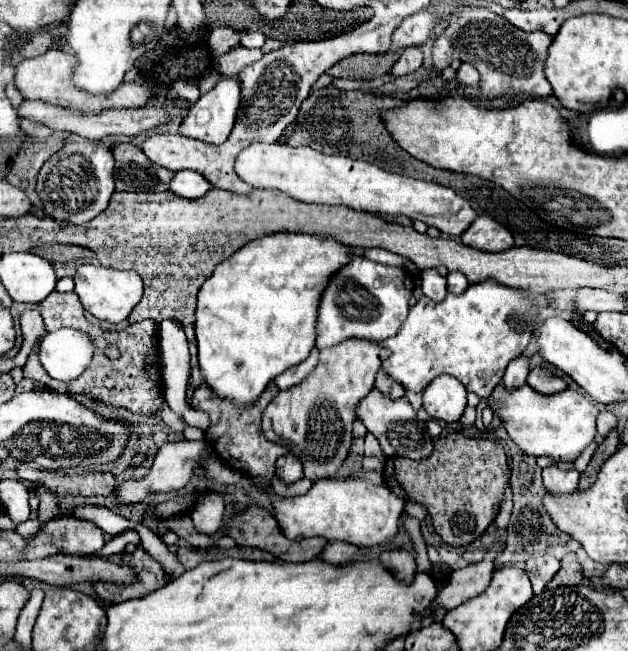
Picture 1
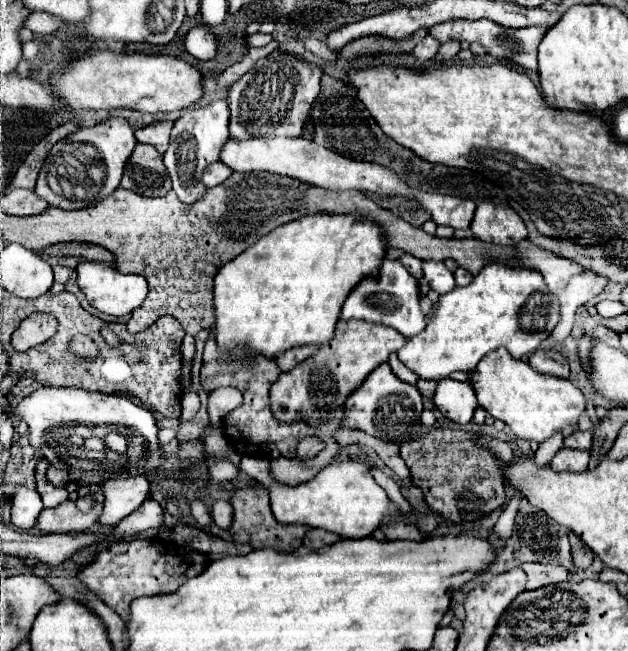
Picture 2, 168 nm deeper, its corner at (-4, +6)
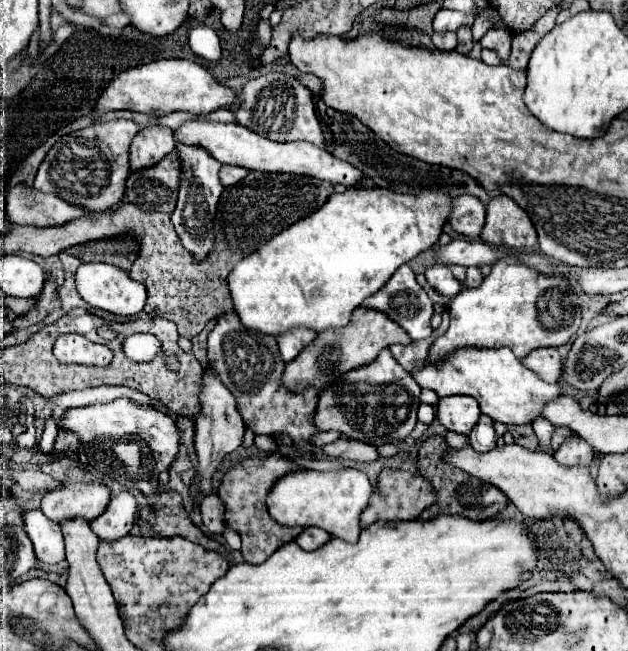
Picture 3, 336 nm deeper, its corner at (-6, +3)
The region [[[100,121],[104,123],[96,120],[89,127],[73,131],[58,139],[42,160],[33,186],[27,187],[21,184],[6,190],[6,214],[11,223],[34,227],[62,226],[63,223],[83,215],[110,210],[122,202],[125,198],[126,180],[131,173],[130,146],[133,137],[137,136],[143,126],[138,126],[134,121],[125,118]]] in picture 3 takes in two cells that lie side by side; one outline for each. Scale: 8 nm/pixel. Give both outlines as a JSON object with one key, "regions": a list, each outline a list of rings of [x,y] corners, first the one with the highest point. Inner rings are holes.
{"regions":[[[[125,118],[94,121],[84,129],[58,139],[42,160],[33,186],[41,193],[57,195],[88,214],[115,208],[125,198],[126,180],[131,173],[130,146],[143,126]]],[[[16,185],[6,190],[6,214],[11,223],[21,226],[53,227],[89,215],[59,199],[57,195],[41,193],[34,186]]]]}

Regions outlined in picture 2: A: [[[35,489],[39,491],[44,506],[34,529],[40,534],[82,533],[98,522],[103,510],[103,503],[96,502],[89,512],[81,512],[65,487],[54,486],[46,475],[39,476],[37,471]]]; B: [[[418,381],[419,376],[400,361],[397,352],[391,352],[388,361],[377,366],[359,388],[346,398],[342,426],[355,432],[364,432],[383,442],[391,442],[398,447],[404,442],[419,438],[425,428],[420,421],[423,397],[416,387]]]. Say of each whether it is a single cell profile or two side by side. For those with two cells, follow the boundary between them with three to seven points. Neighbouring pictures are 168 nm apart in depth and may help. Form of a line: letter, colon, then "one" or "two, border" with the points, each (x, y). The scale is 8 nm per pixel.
A: two, border (71, 497), (52, 507), (44, 507)
B: two, border (388, 361), (390, 368), (403, 381), (415, 385)

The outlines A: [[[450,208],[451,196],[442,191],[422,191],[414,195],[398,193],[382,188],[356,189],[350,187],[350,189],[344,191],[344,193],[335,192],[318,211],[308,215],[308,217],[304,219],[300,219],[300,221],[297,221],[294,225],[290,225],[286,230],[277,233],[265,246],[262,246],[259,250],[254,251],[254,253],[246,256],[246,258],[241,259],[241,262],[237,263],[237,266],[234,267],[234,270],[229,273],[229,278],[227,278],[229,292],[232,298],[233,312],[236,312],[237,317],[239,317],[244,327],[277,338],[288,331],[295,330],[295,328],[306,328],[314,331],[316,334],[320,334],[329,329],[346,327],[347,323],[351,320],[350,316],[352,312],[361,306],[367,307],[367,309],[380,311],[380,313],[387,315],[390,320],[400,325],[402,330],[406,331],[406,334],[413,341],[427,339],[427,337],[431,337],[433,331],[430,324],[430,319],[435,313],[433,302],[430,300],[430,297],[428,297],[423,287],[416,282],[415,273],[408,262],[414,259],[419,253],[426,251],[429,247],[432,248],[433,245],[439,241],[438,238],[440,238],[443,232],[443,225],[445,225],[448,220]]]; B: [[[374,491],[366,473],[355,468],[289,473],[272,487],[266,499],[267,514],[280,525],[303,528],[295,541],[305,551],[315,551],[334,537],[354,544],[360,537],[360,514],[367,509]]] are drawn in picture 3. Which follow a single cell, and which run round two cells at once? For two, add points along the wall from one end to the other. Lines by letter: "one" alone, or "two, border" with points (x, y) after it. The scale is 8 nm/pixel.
A: two, border (407, 264), (402, 264), (378, 290), (366, 296), (361, 301), (361, 305)
B: two, border (303, 528), (319, 525), (333, 537)

